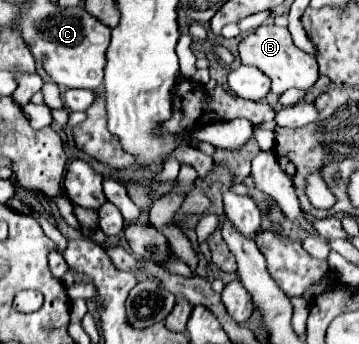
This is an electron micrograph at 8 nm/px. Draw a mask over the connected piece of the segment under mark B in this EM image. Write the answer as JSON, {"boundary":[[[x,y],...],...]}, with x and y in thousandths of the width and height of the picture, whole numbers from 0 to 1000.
{"boundary":[[[763,67],[730,73],[708,84],[696,102],[674,113],[663,131],[669,172],[680,189],[713,189],[724,206],[735,206],[758,230],[758,270],[786,276],[791,265],[825,253],[825,259],[864,259],[886,230],[886,183],[869,160],[852,160],[841,142],[830,142],[813,119],[813,102],[797,78],[774,78]]]}

